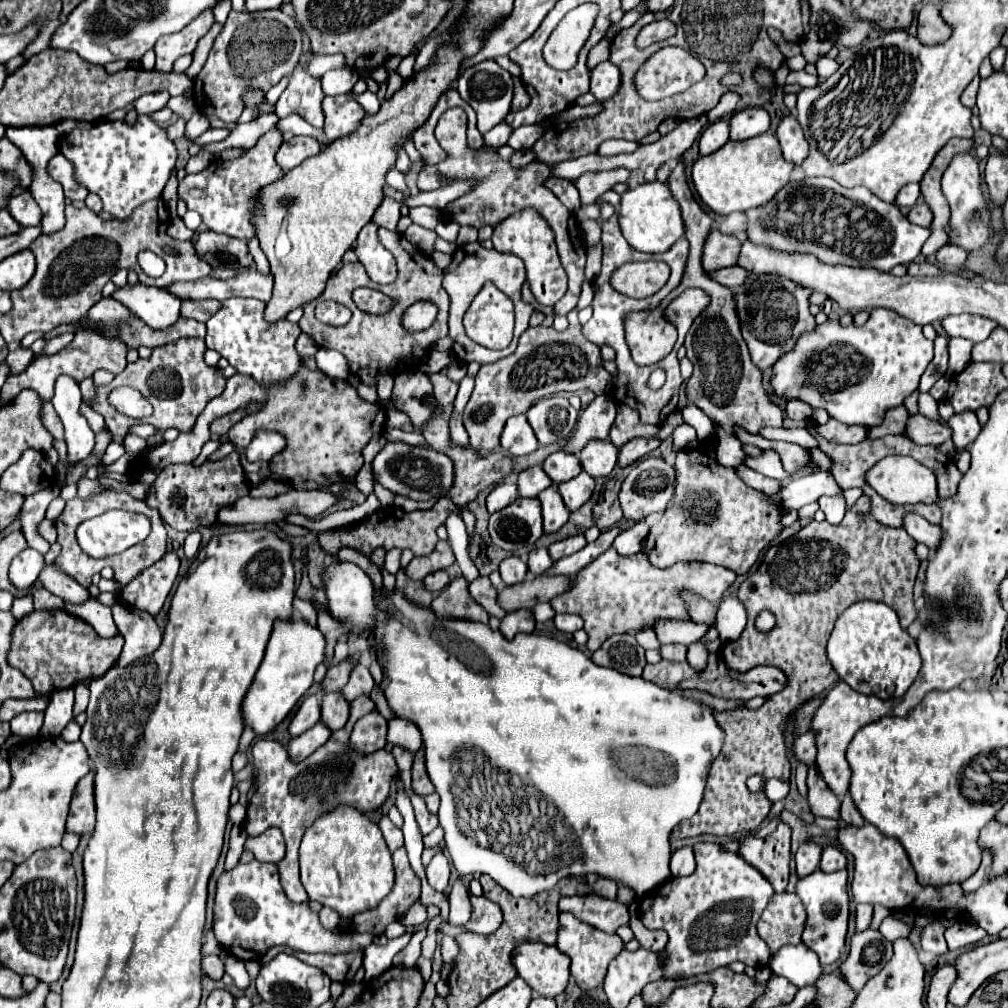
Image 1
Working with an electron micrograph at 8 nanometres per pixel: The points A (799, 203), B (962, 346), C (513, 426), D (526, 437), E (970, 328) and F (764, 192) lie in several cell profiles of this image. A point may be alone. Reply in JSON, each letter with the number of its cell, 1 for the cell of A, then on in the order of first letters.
{"A":1,"B":2,"C":3,"D":3,"E":4,"F":5}

